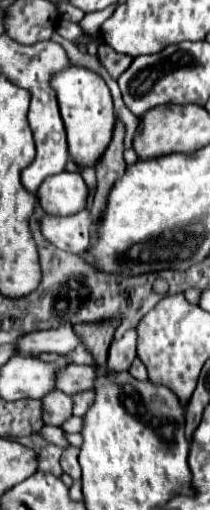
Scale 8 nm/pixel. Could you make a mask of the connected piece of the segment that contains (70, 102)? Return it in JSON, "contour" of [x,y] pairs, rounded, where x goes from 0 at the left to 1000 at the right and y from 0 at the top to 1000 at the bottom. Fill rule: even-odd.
{"contour":[[[338,125],[319,137],[281,141],[252,153],[252,173],[271,180],[290,231],[310,239],[338,314],[376,322],[376,329],[452,329],[452,322],[471,318],[471,310],[490,306],[529,278],[548,247],[538,196],[510,165],[452,141]]]}

